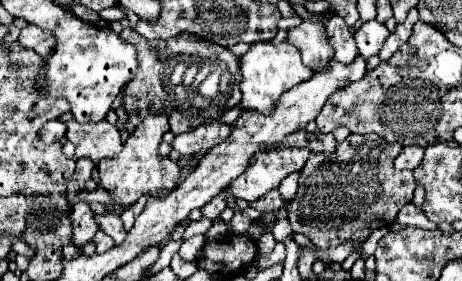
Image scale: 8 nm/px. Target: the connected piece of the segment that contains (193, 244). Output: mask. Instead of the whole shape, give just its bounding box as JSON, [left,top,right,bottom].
[179,236,205,262]

